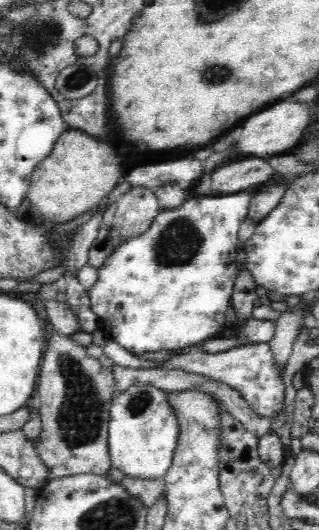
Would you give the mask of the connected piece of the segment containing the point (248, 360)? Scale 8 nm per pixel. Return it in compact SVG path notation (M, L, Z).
M256 343L246 346L232 347L227 351L209 353L198 347L186 346L181 353L163 360L162 367L179 369L189 373L204 375L209 379L220 381L239 392L249 407L259 415L271 419L283 408L284 383L283 371L274 366L272 351L268 343Z

